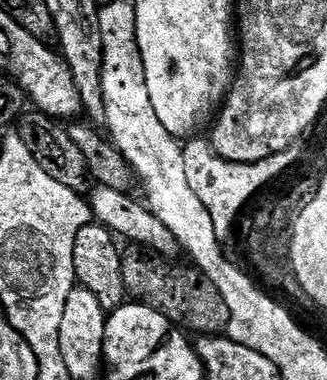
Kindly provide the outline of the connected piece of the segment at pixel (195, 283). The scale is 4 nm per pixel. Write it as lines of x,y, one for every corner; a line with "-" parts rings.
141,247
130,248
121,258
126,294
140,304
150,305
172,321
174,326
193,335
221,335
229,328
227,303
219,295
219,287
192,264
176,265
176,260
158,256

